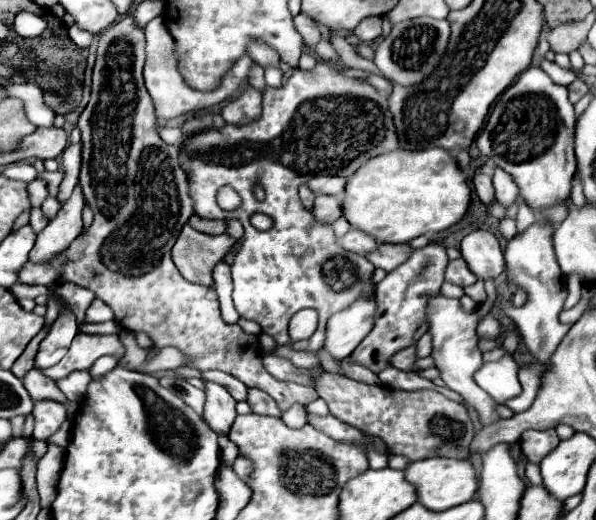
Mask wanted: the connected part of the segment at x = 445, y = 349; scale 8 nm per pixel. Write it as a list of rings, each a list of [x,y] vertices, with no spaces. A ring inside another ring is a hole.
[[[494,279],[485,281],[485,290],[487,299],[482,306],[479,306],[475,313],[463,311],[459,299],[449,299],[449,297],[445,297],[441,293],[431,297],[429,303],[427,303],[427,333],[431,333],[431,339],[433,339],[431,341],[431,359],[433,359],[435,367],[439,369],[441,379],[445,381],[445,385],[451,391],[459,393],[463,397],[463,401],[477,411],[481,425],[491,425],[491,423],[499,421],[499,415],[497,415],[497,405],[499,403],[487,391],[483,391],[475,383],[475,377],[473,377],[475,371],[481,369],[481,365],[483,365],[483,353],[477,347],[475,327],[477,327],[479,315],[485,315],[494,306],[496,299]]]

